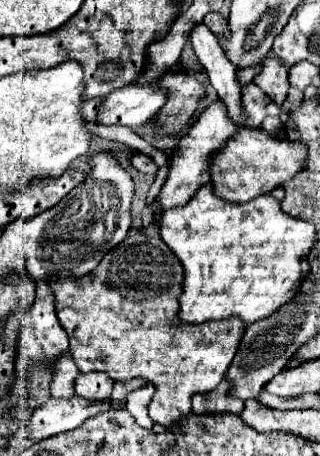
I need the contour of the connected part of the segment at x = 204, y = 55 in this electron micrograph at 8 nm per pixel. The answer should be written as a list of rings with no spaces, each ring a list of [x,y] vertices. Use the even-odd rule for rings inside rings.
[[[201,24],[199,28],[195,28],[195,32],[191,32],[191,44],[199,62],[207,70],[213,88],[217,90],[219,98],[227,104],[231,120],[243,126],[245,112],[241,106],[241,88],[235,78],[237,68],[229,62],[223,48],[219,48],[219,40],[215,40],[207,26]]]

